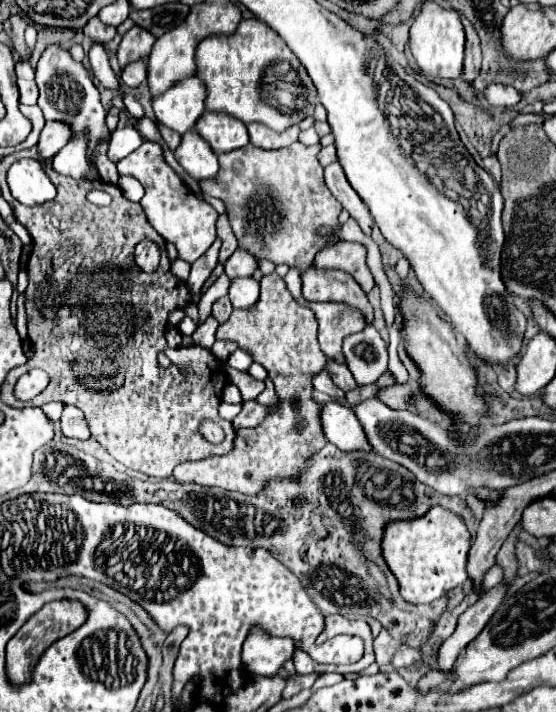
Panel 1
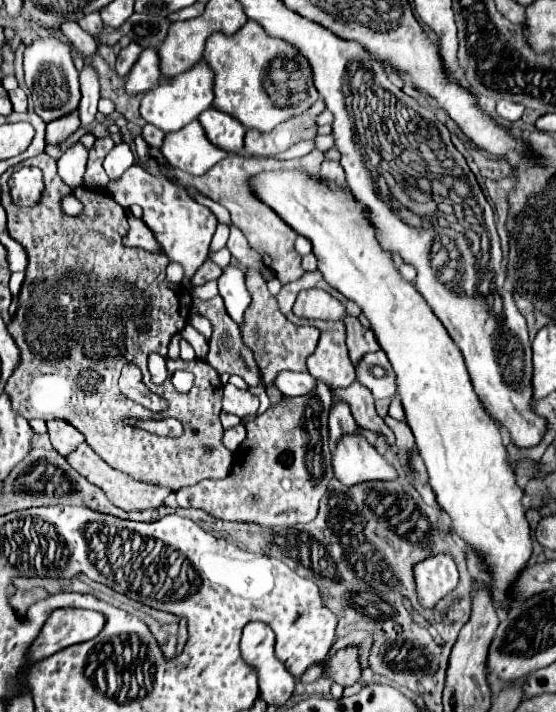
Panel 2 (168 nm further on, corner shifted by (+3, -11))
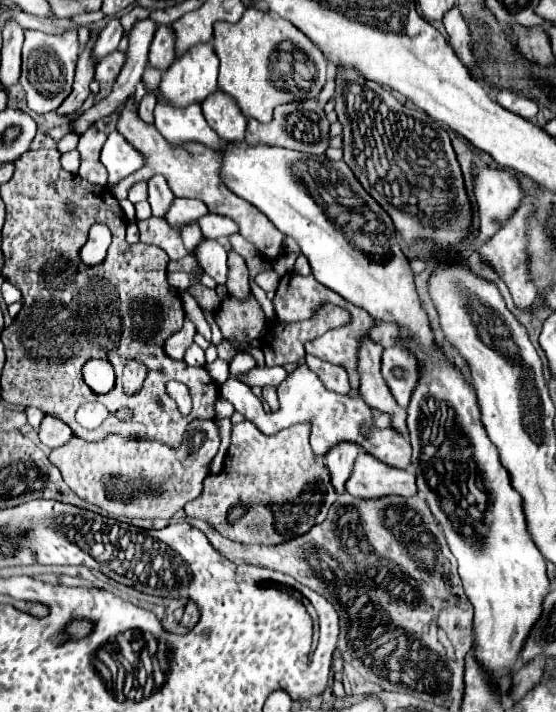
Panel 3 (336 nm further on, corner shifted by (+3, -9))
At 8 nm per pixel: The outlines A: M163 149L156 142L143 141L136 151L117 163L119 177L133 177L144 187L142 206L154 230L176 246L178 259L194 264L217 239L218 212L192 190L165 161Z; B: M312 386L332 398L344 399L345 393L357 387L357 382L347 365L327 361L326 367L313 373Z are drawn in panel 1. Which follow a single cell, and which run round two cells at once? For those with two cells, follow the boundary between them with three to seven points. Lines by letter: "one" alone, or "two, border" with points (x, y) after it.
A: one
B: two, border (326, 366), (330, 372), (331, 380), (344, 393)

